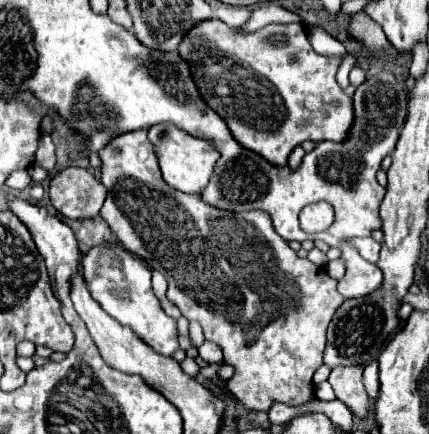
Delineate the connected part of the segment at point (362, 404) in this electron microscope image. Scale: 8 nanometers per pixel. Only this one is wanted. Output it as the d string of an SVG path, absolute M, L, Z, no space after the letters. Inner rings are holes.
M348 365L348 367L334 367L330 373L330 385L352 415L368 415L372 409L372 399L368 397L364 383L362 383L364 365Z

